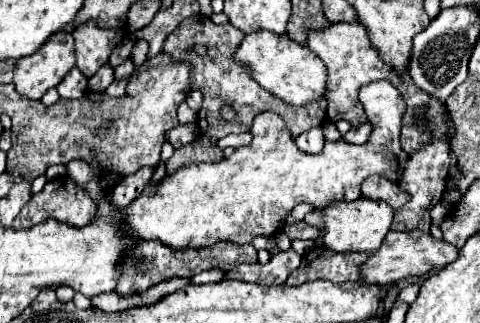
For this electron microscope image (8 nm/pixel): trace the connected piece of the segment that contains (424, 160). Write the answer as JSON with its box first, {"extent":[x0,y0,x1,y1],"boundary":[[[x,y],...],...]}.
{"extent":[392,138,450,232],"boundary":[[[432,138],[428,144],[418,148],[416,152],[410,154],[404,172],[400,176],[400,188],[410,194],[410,202],[404,204],[400,210],[394,214],[392,230],[424,230],[430,232],[430,210],[434,204],[442,198],[444,188],[446,188],[446,178],[448,178],[448,168],[450,168],[450,142]]]}

